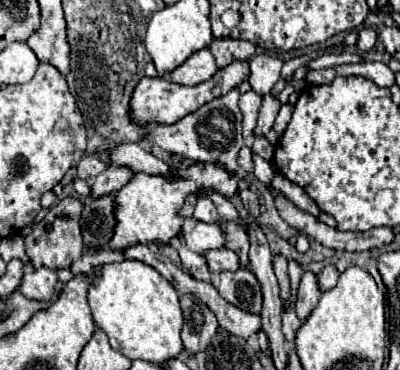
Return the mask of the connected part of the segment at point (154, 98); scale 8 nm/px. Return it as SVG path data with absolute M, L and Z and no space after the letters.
M232 62L226 68L218 70L210 80L206 80L198 86L180 86L180 84L174 84L166 78L142 78L138 82L138 86L134 88L132 98L130 98L130 120L138 126L176 124L184 116L196 112L206 102L230 92L232 88L236 88L246 78L248 78L248 62Z

